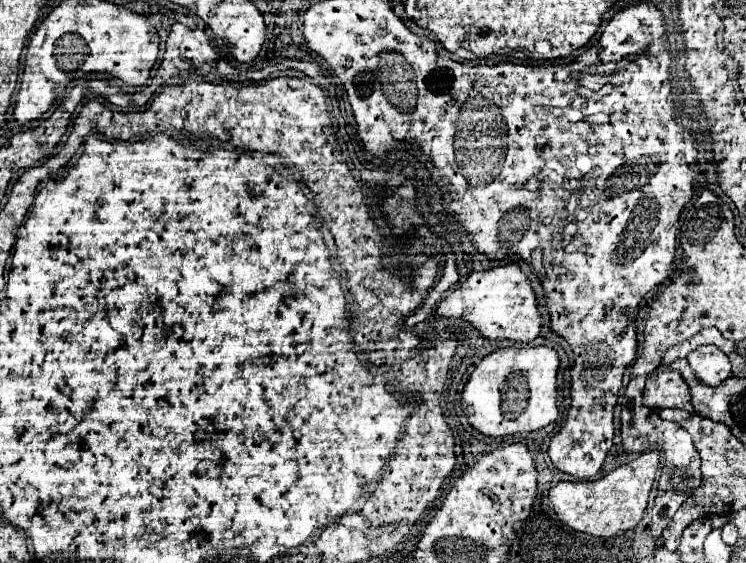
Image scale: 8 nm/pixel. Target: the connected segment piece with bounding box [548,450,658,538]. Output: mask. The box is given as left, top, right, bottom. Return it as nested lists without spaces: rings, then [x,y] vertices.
[[[644,452],[634,462],[624,464],[594,482],[558,482],[550,488],[550,504],[556,516],[576,532],[598,538],[620,536],[638,526],[644,516],[648,496],[658,468],[658,452]]]

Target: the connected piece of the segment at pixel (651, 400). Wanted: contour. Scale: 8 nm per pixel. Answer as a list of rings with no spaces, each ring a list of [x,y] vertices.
[[[672,368],[654,370],[646,376],[646,388],[644,388],[644,406],[652,410],[662,408],[682,408],[688,412],[694,412],[690,404],[690,390],[684,382],[682,374]]]

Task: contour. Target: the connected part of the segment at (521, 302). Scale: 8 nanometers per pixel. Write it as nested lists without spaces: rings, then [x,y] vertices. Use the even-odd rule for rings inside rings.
[[[518,264],[472,272],[464,284],[460,284],[454,292],[448,294],[446,300],[440,302],[436,314],[444,318],[462,318],[482,338],[488,340],[512,340],[528,344],[540,334],[540,312],[536,296],[530,280],[522,274]]]

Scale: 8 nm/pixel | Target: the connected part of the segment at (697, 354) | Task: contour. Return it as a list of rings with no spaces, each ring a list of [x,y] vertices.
[[[700,346],[686,360],[694,374],[708,386],[718,386],[730,376],[730,360],[716,346]]]

